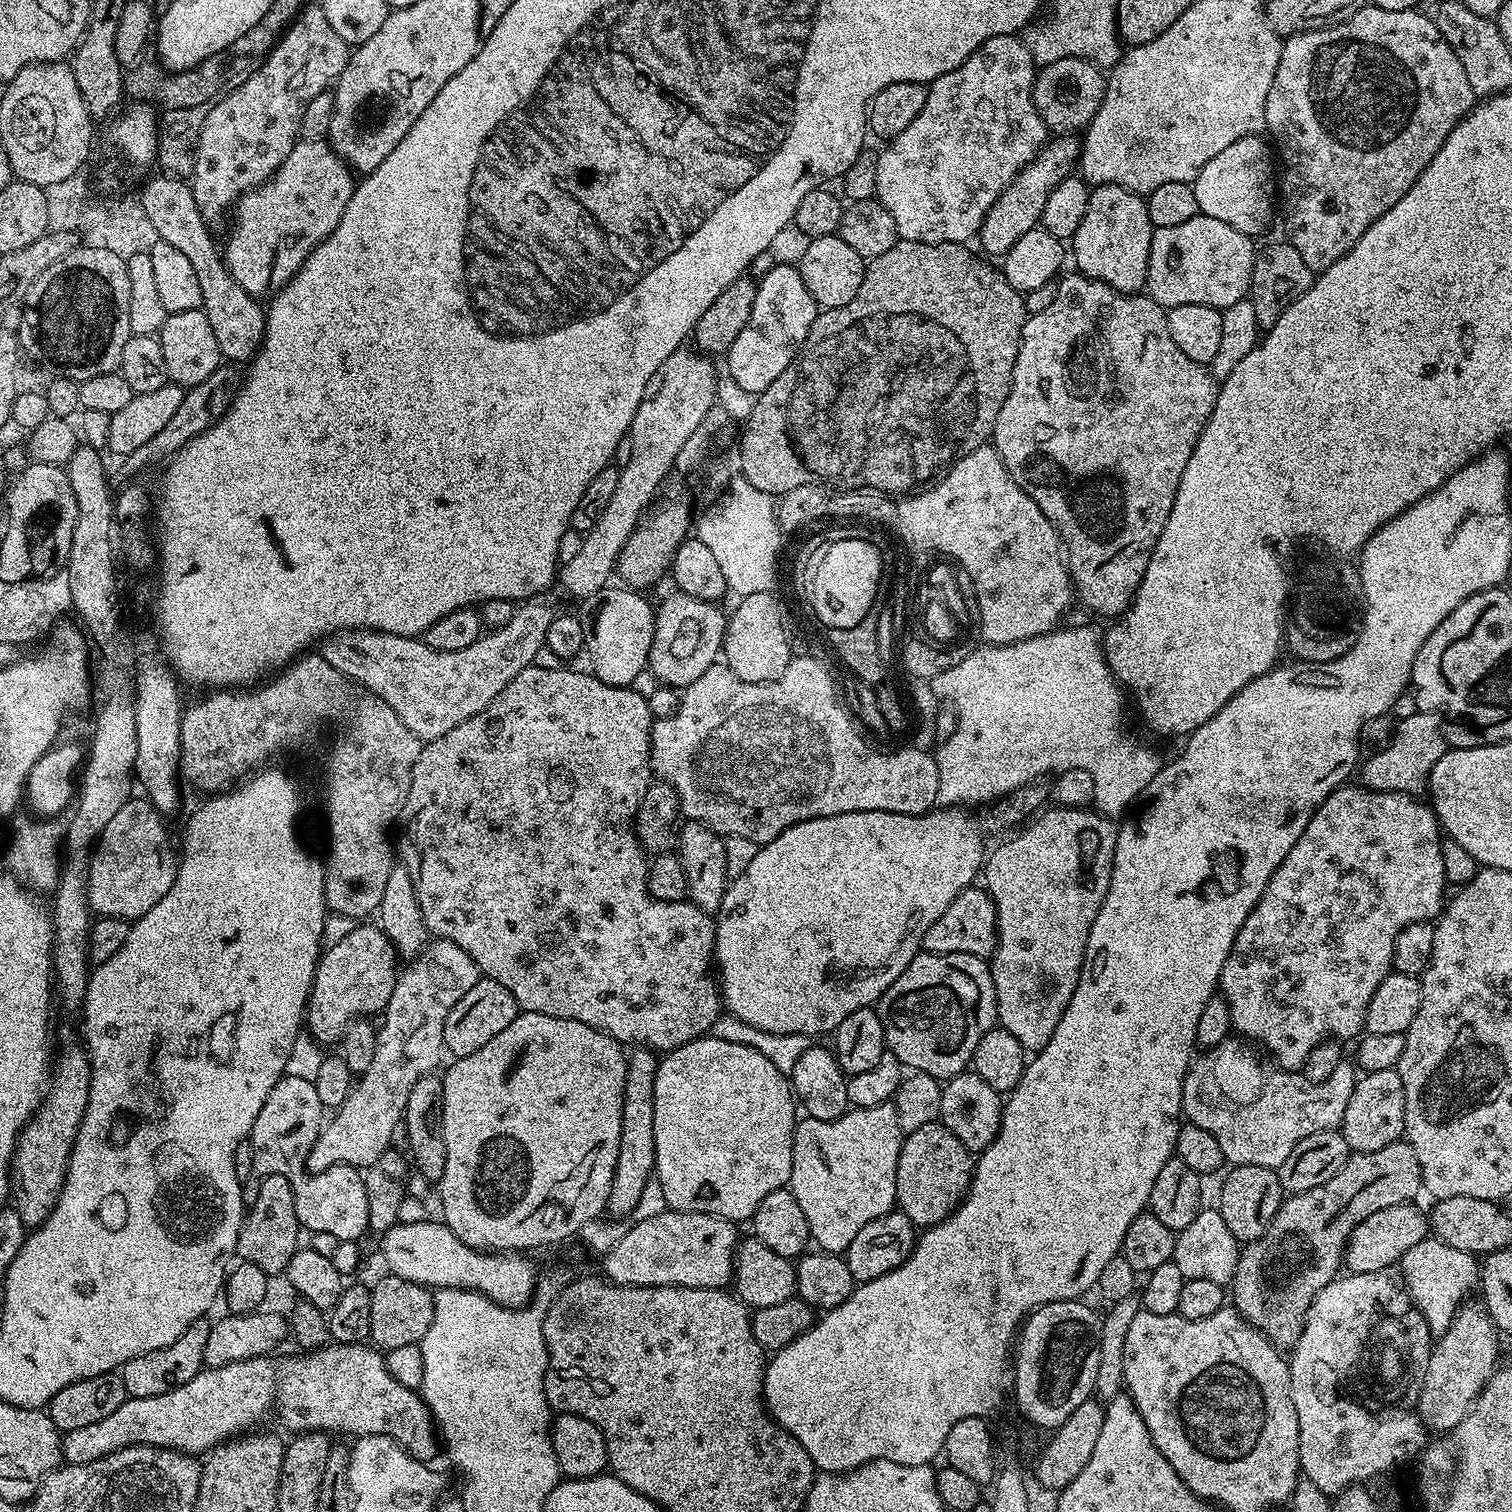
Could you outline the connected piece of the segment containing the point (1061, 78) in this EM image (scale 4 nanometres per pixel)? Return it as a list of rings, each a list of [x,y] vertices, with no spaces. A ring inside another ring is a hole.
[[[1067,56],[1043,65],[1036,73],[1032,87],[1034,106],[1049,130],[1056,134],[1076,134],[1087,128],[1098,114],[1104,97],[1105,73],[1089,60]]]

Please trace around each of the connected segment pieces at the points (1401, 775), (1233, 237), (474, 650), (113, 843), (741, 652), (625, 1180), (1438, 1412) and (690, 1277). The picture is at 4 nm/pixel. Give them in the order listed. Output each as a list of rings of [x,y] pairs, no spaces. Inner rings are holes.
[[[1418,711],[1410,718],[1399,721],[1393,730],[1392,740],[1384,748],[1373,751],[1368,761],[1359,765],[1359,783],[1379,792],[1401,792],[1419,797],[1428,787],[1428,779],[1434,770],[1434,762],[1442,758],[1450,745],[1444,739],[1444,726],[1436,712]],[[1365,763],[1365,764],[1364,764]]]
[[[1203,214],[1190,218],[1190,222],[1182,222],[1179,226],[1153,228],[1147,295],[1151,296],[1154,302],[1161,304],[1165,310],[1174,306],[1195,304],[1221,310],[1234,306],[1234,302],[1243,300],[1249,295],[1252,287],[1252,271],[1257,253],[1252,244],[1254,244],[1253,237],[1234,230],[1234,226],[1226,226],[1226,222],[1218,222],[1218,218],[1210,218]]]
[[[533,598],[517,607],[506,626],[491,629],[462,650],[432,649],[423,639],[415,636],[349,630],[325,636],[318,652],[326,658],[326,662],[330,662],[330,666],[334,666],[334,670],[359,684],[364,691],[373,692],[378,698],[382,698],[382,702],[386,702],[386,706],[390,706],[390,710],[394,710],[394,714],[398,714],[398,718],[406,722],[408,729],[418,739],[427,742],[442,738],[442,734],[446,734],[446,730],[454,730],[458,722],[466,722],[466,718],[474,718],[474,714],[486,710],[486,706],[490,706],[490,702],[494,702],[494,698],[498,698],[498,694],[502,694],[502,690],[506,690],[506,686],[510,686],[510,682],[514,682],[514,678],[518,678],[522,670],[537,663],[538,657],[545,651],[546,630],[553,615],[554,609],[544,598]]]
[[[133,798],[124,803],[110,822],[106,822],[106,830],[102,830],[88,862],[88,906],[97,917],[113,916],[135,922],[174,886],[178,856],[172,853],[164,820],[162,813],[147,798]]]
[[[770,593],[750,594],[739,597],[737,606],[728,616],[728,628],[724,631],[724,646],[722,649],[723,663],[742,682],[770,682],[777,680],[786,670],[793,655],[787,644],[786,630],[783,622],[786,613],[780,609],[775,595]]]
[[[636,1046],[627,1053],[626,1082],[622,1094],[622,1134],[618,1146],[618,1162],[608,1195],[609,1217],[620,1218],[620,1215],[631,1213],[642,1190],[654,1176],[656,1151],[654,1150],[654,1078],[658,1056],[655,1051],[643,1046]]]
[[[1461,1307],[1447,1330],[1439,1333],[1430,1354],[1426,1382],[1415,1407],[1425,1429],[1433,1433],[1447,1433],[1456,1427],[1498,1367],[1496,1359],[1500,1356],[1500,1344],[1496,1341],[1496,1327],[1483,1307],[1468,1307]]]
[[[665,1210],[654,1218],[637,1220],[625,1227],[622,1238],[608,1252],[603,1253],[603,1275],[614,1284],[626,1286],[690,1286],[691,1288],[727,1289],[734,1280],[734,1257],[738,1235],[733,1221],[701,1212],[673,1212]]]

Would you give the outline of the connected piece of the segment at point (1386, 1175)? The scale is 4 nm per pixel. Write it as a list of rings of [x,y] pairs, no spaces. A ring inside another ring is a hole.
[[[1401,1138],[1390,1142],[1390,1146],[1382,1146],[1382,1150],[1370,1150],[1369,1152],[1352,1152],[1348,1161],[1342,1166],[1342,1170],[1338,1170],[1338,1174],[1334,1174],[1334,1178],[1330,1178],[1326,1182],[1322,1182],[1322,1186],[1314,1186],[1314,1190],[1306,1190],[1297,1196],[1288,1196],[1280,1205],[1277,1214],[1269,1222],[1268,1228],[1256,1240],[1249,1240],[1240,1249],[1240,1257],[1238,1258],[1238,1270],[1234,1274],[1230,1285],[1230,1300],[1237,1312],[1240,1313],[1242,1319],[1250,1326],[1254,1326],[1259,1330],[1275,1348],[1281,1350],[1291,1350],[1296,1347],[1298,1338],[1302,1334],[1302,1326],[1306,1322],[1306,1314],[1312,1305],[1312,1299],[1328,1285],[1331,1280],[1337,1279],[1338,1273],[1342,1268],[1342,1257],[1344,1255],[1344,1245],[1348,1242],[1348,1236],[1356,1227],[1358,1222],[1362,1222],[1366,1218],[1370,1218],[1370,1214],[1374,1214],[1374,1210],[1386,1210],[1386,1206],[1398,1206],[1415,1201],[1416,1195],[1421,1195],[1422,1185],[1420,1183],[1420,1167],[1418,1166],[1418,1157],[1414,1155],[1414,1150],[1408,1144],[1407,1140]]]

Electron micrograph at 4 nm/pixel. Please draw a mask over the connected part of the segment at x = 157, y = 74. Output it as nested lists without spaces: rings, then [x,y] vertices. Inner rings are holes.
[[[149,44],[137,64],[129,67],[123,73],[123,88],[125,95],[134,102],[153,102],[168,109],[194,109],[206,105],[212,98],[222,92],[233,92],[238,85],[246,82],[255,73],[252,68],[254,58],[248,54],[231,55],[220,53],[206,58],[197,67],[172,75],[164,74],[163,65],[155,45]],[[162,74],[164,77],[162,77]]]

